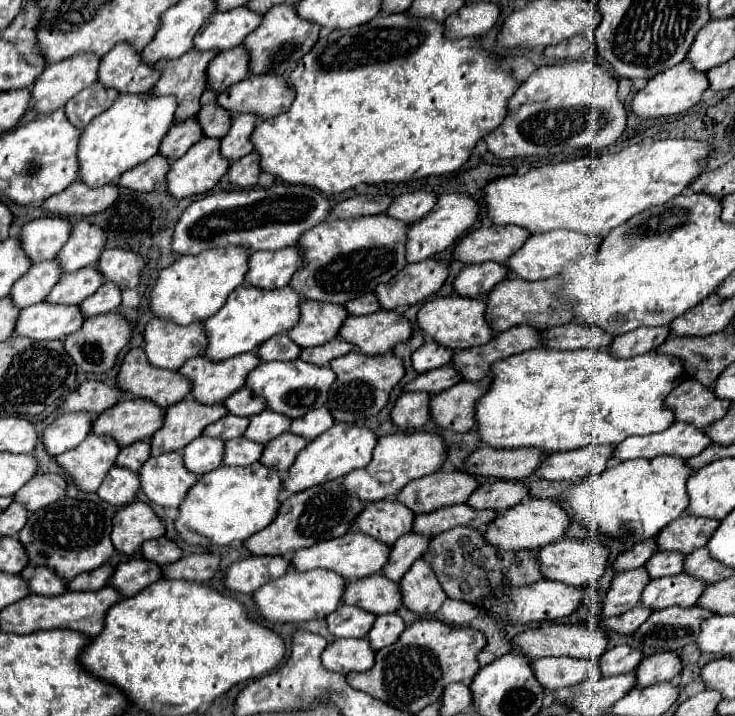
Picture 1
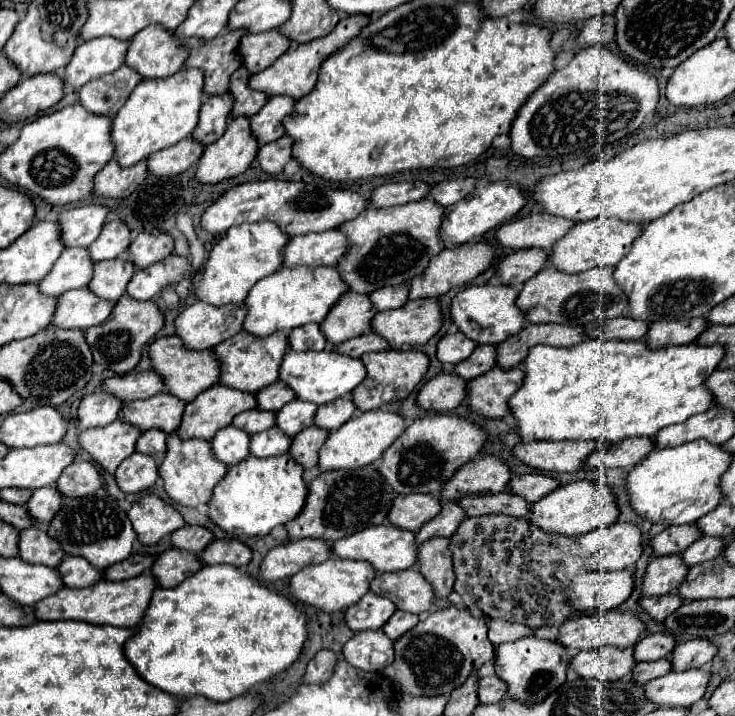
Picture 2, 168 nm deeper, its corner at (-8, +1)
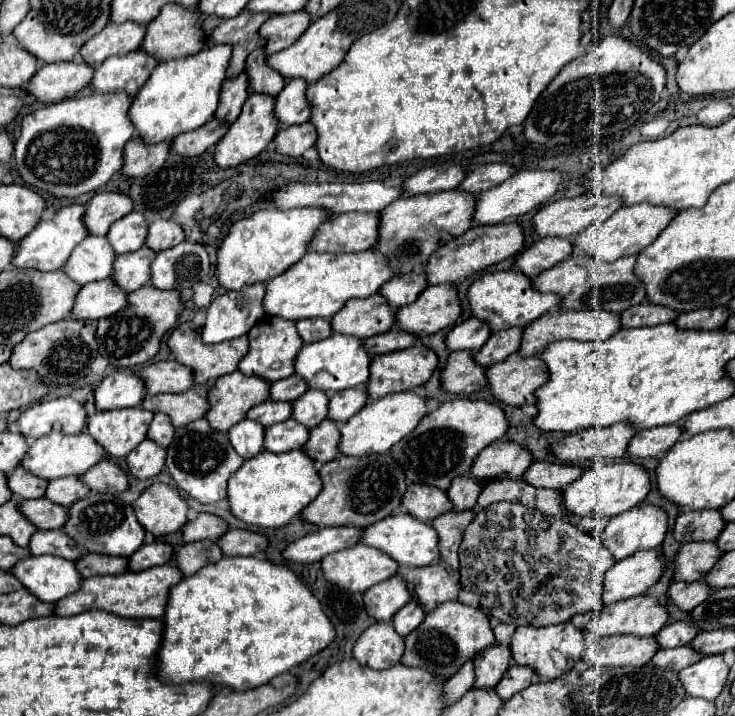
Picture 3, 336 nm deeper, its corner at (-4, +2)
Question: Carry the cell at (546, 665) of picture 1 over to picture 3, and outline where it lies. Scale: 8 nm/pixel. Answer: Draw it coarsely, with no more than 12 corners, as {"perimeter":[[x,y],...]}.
{"perimeter":[[602,637],[584,661],[598,667],[646,665],[656,637]]}

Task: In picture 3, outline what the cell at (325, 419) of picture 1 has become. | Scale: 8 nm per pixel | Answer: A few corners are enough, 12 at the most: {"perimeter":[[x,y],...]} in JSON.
{"perimeter":[[366,387],[330,397],[328,419],[346,423],[368,403]]}

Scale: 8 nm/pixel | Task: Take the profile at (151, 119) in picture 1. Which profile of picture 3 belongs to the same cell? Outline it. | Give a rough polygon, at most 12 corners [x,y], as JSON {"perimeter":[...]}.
{"perimeter":[[232,45],[162,61],[130,107],[146,143],[214,117]]}

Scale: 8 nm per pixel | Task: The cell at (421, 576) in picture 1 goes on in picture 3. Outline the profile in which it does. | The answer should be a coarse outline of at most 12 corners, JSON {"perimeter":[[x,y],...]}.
{"perimeter":[[448,511],[432,525],[440,535],[440,559],[458,567],[458,547],[476,511]]}

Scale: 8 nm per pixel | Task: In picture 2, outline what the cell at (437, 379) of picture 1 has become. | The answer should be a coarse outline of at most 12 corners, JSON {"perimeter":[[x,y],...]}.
{"perimeter":[[476,346],[452,374],[466,382],[494,368],[494,346]]}

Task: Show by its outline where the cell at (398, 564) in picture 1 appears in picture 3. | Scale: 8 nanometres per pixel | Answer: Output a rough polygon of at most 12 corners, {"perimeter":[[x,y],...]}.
{"perimeter":[[454,479],[448,497],[456,511],[474,509],[482,481]]}

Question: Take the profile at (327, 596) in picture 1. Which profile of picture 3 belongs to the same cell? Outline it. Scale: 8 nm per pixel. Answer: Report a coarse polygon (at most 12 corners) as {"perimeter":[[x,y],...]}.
{"perimeter":[[362,543],[322,559],[330,583],[360,593],[396,575]]}

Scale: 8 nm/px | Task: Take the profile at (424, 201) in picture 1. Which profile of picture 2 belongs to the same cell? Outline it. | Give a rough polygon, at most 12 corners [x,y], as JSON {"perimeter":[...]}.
{"perimeter":[[472,178],[436,184],[430,198],[452,206],[474,190]]}

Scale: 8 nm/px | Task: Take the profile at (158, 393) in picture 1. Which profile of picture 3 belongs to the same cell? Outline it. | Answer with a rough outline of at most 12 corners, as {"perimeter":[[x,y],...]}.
{"perimeter":[[180,323],[168,345],[198,383],[236,371],[248,337],[208,345],[202,327]]}

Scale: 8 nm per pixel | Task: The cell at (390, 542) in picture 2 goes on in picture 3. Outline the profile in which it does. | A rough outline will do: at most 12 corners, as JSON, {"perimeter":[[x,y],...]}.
{"perimeter":[[410,513],[366,527],[362,543],[402,565],[440,559],[438,533]]}

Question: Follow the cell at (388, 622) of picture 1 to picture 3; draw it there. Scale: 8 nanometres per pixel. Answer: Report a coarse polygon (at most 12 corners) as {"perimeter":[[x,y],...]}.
{"perimeter":[[416,601],[394,615],[396,633],[406,637],[426,617]]}

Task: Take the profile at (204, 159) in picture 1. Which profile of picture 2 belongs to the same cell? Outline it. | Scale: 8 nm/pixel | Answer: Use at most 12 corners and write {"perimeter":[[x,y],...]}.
{"perimeter":[[248,118],[208,144],[196,182],[218,184],[250,168],[258,142]]}

